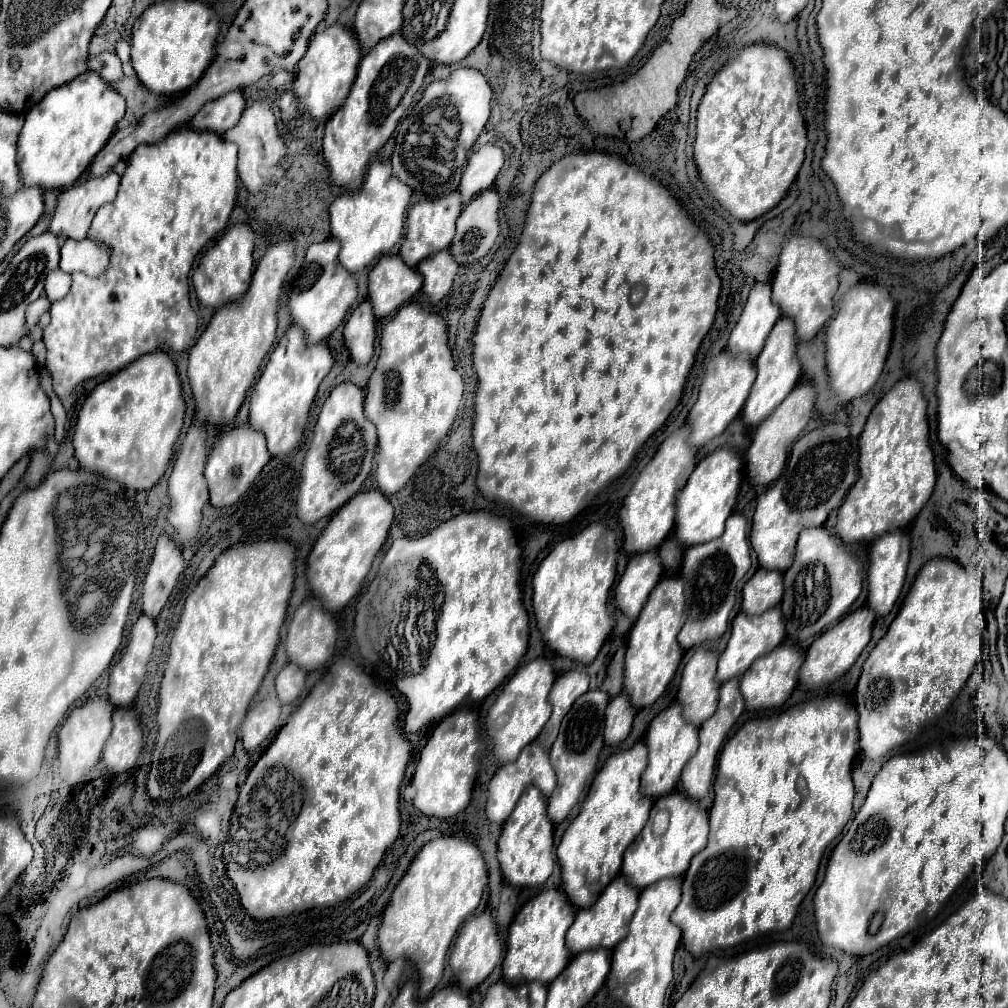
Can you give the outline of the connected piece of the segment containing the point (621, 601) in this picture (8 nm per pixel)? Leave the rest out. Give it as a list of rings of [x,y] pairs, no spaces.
[[[658,553],[634,555],[628,561],[628,567],[614,589],[614,605],[626,617],[636,621],[640,615],[650,591],[662,577],[662,563]]]

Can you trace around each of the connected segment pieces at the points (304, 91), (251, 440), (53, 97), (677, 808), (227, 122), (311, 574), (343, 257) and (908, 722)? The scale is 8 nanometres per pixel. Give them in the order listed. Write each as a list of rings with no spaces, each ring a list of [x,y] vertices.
[[[332,25],[324,31],[314,33],[306,55],[298,63],[298,71],[292,83],[292,91],[298,97],[300,107],[312,119],[328,119],[348,97],[348,91],[356,77],[358,63],[360,63],[360,45],[354,33],[350,33],[342,25]]]
[[[240,425],[222,433],[216,441],[212,453],[208,455],[204,477],[210,489],[210,505],[214,507],[230,507],[234,505],[252,485],[252,481],[260,475],[262,467],[270,461],[270,453],[266,449],[266,441],[262,433],[256,433],[248,425]]]
[[[94,71],[78,75],[70,83],[50,89],[46,97],[36,103],[24,121],[18,139],[18,167],[20,179],[26,187],[40,189],[68,189],[92,163],[96,153],[112,137],[116,123],[124,115],[124,99]]]
[[[670,793],[656,801],[652,815],[660,809],[670,811],[670,827],[664,835],[656,837],[652,833],[652,819],[646,823],[644,831],[636,837],[636,841],[626,849],[622,861],[622,877],[636,889],[644,889],[664,877],[682,877],[696,853],[700,853],[708,843],[708,813],[702,811],[692,799]]]
[[[240,89],[226,93],[224,97],[212,99],[208,101],[190,121],[190,125],[194,129],[204,129],[204,131],[212,131],[212,133],[226,133],[228,129],[232,129],[236,125],[236,121],[240,119],[242,111],[246,107],[244,95]]]
[[[360,491],[352,501],[348,501],[320,533],[316,545],[308,555],[306,579],[310,591],[324,603],[324,609],[336,613],[342,611],[348,601],[358,593],[362,581],[366,579],[372,561],[388,537],[388,529],[394,519],[394,509],[388,497],[374,491]]]
[[[376,161],[368,167],[366,179],[358,193],[334,199],[330,205],[330,233],[342,243],[338,259],[350,273],[366,269],[400,241],[410,197],[412,189],[392,175],[390,161]]]
[[[930,559],[916,575],[898,617],[888,633],[870,651],[856,685],[856,709],[860,715],[860,751],[866,759],[880,759],[894,747],[914,739],[926,721],[942,715],[956,699],[972,673],[982,649],[986,619],[982,611],[982,585],[952,559]]]

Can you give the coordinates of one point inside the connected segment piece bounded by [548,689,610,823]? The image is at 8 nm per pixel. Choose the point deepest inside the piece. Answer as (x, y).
(574, 756)

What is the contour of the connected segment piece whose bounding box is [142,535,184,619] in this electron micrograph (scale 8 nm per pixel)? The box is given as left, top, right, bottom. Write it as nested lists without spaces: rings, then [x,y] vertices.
[[[162,535],[156,543],[156,551],[152,557],[152,565],[148,569],[144,591],[142,591],[142,611],[148,617],[158,617],[162,607],[166,605],[178,575],[184,567],[184,561],[180,557],[180,549],[174,545],[174,541],[168,535]]]

